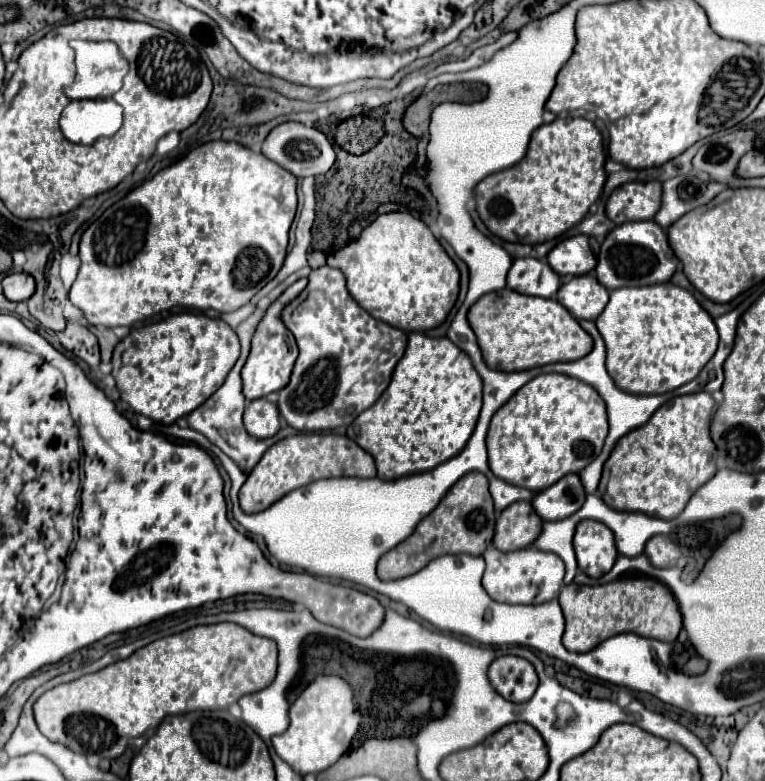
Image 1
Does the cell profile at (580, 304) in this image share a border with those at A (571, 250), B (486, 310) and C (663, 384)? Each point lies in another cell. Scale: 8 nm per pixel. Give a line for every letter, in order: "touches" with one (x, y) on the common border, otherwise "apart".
A: touches (582, 274)
B: touches (566, 309)
C: touches (603, 308)

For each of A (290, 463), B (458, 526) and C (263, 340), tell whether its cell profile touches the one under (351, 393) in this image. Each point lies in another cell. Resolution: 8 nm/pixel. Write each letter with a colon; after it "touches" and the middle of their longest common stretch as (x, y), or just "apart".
A: touches (310, 431)
B: apart
C: touches (291, 333)

